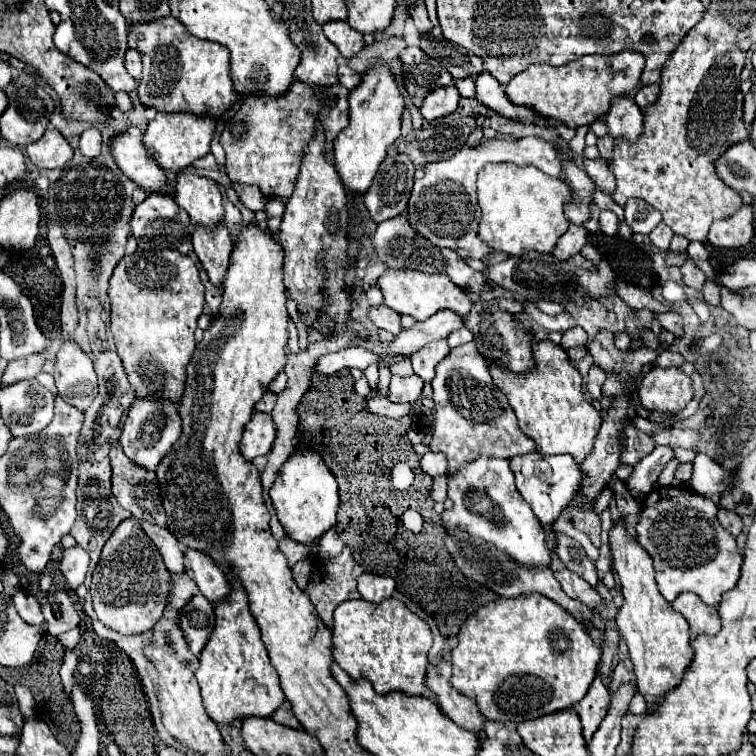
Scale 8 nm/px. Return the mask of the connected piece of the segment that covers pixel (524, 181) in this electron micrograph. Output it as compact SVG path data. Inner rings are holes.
M486 165L478 173L476 191L482 209L478 237L488 247L510 257L522 257L528 251L550 253L570 227L564 217L564 205L570 201L568 185L532 165Z

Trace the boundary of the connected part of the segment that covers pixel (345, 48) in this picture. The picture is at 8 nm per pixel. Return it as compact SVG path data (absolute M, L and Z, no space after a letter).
M328 21L324 27L324 35L338 47L342 57L354 57L364 47L364 35L352 31L346 21Z

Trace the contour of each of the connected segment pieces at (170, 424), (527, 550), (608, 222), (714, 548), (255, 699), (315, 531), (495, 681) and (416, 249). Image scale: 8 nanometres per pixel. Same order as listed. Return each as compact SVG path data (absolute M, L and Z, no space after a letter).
M134 399L134 403L126 415L124 427L122 427L120 445L122 445L128 459L154 471L158 461L162 461L162 457L170 451L170 445L174 441L178 441L178 433L180 433L180 417L176 411L176 403Z
M426 453L420 457L420 467L432 479L438 475L448 479L448 497L454 501L454 507L440 515L442 527L448 533L452 529L464 529L474 537L482 537L494 543L522 565L550 565L550 553L546 553L546 543L542 541L542 527L534 521L530 505L518 497L508 459L476 457L474 461L462 465L454 475L450 475L444 453Z
M602 211L600 217L598 217L598 221L600 221L600 231L604 235L614 235L616 233L616 217L612 213Z
M660 487L646 495L636 525L636 541L650 553L658 589L668 603L672 603L680 593L692 591L706 605L718 605L722 595L736 587L742 555L736 539L718 523L716 513L716 503L692 489Z
M232 579L232 585L234 601L216 605L216 627L200 653L200 667L196 671L204 709L218 725L232 725L236 719L244 717L270 717L284 701L278 673L268 659L260 629L252 613L248 613L248 597L236 579Z
M296 449L296 453L280 467L280 473L270 489L270 499L286 535L296 543L316 543L336 525L338 485L322 457L312 449Z
M540 593L520 595L514 599L496 599L472 613L462 625L458 645L452 649L452 685L462 695L478 703L484 719L520 723L570 709L578 703L588 693L588 687L596 677L600 655L602 649L590 639L584 625L552 599Z
M402 215L386 219L386 221L382 221L376 227L376 231L372 235L372 247L374 247L376 255L378 255L378 259L388 269L416 269L416 271L422 271L422 273L444 273L444 275L448 275L462 289L470 287L476 293L490 291L490 287L486 285L486 281L484 281L484 277L482 277L480 271L472 271L462 261L462 257L458 257L458 253L454 253L452 249L438 249L430 241L426 241L420 233L416 233L416 229Z

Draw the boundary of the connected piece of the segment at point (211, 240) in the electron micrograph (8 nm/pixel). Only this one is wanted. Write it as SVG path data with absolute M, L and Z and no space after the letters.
M220 225L214 233L210 233L210 229L194 229L192 243L202 267L208 273L210 283L220 285L230 261L230 249L234 249L228 227Z

